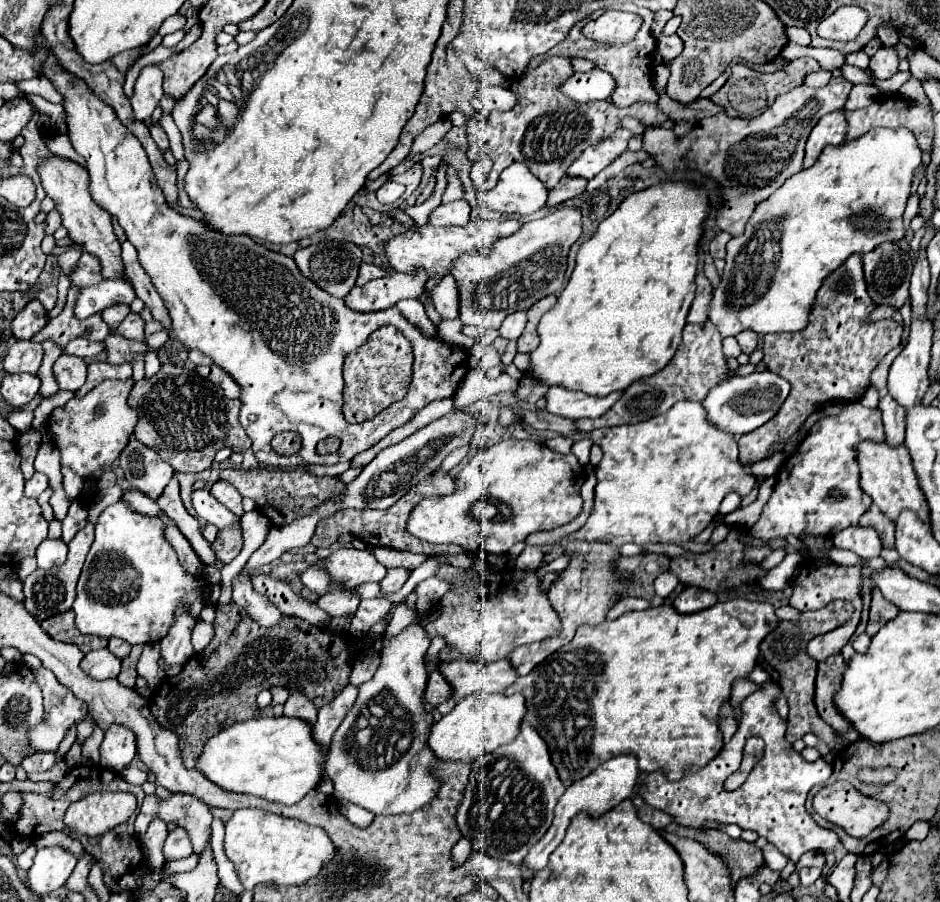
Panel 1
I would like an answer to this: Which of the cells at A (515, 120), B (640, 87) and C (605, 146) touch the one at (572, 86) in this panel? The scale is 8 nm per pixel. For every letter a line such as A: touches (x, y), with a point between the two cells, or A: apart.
A: touches (574, 100)
B: touches (610, 75)
C: apart

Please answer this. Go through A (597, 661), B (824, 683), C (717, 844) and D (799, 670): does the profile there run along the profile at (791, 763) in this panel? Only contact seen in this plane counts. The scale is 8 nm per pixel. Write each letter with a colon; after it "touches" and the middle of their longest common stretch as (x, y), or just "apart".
A: touches (685, 767)
B: apart
C: touches (688, 826)
D: touches (784, 732)

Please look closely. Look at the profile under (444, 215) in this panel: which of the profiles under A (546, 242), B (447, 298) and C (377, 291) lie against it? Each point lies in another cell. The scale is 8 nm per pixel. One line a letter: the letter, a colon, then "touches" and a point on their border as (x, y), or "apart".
A: apart
B: apart
C: apart

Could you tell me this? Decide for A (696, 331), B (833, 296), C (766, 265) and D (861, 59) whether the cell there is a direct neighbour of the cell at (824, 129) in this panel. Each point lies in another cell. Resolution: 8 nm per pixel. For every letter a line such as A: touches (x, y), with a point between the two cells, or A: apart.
A: apart
B: apart
C: touches (822, 152)
D: apart

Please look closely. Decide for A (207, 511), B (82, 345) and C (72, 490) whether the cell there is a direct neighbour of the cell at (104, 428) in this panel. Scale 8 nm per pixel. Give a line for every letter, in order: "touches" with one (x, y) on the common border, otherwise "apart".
A: apart
B: apart
C: touches (73, 472)

